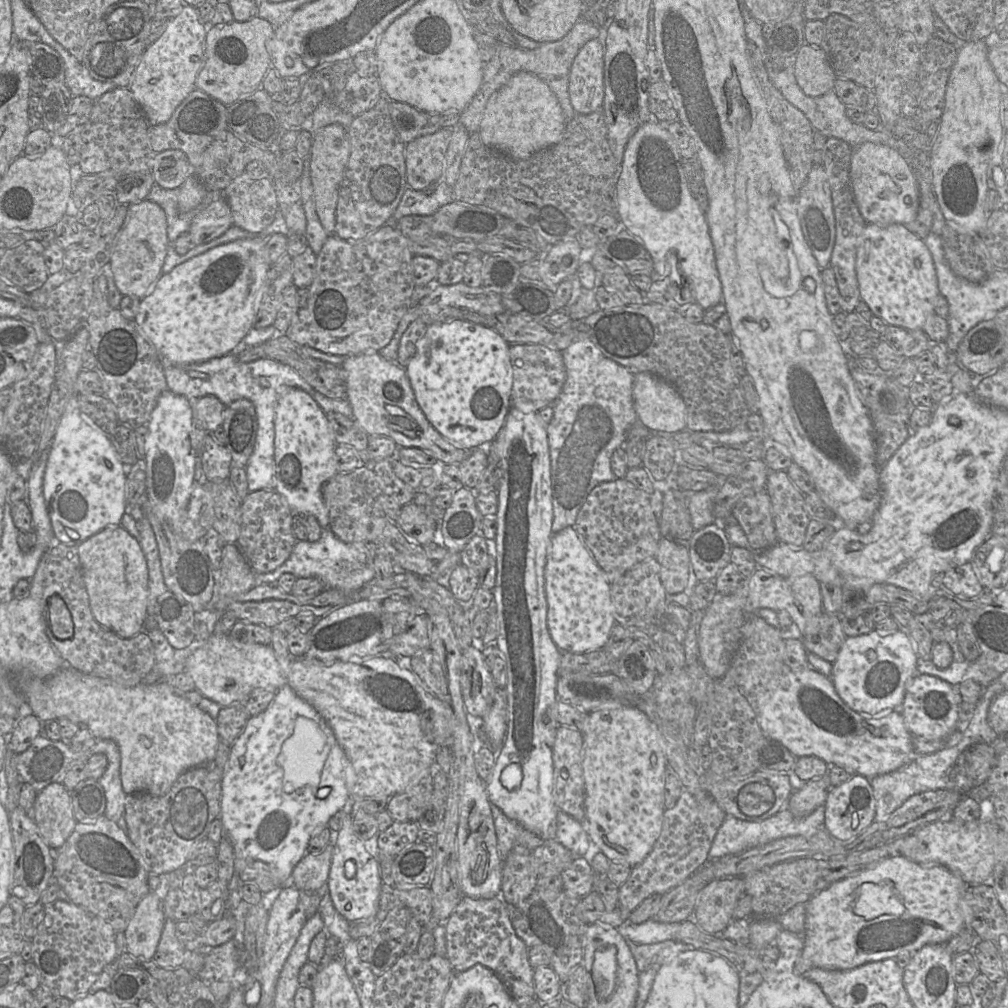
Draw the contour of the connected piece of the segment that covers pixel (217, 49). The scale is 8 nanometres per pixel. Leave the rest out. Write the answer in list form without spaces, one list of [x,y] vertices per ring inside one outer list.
[[[259,16],[245,22],[232,21],[224,25],[209,26],[205,41],[205,59],[196,79],[196,89],[229,106],[261,88],[271,67],[267,42],[274,31],[275,26]]]

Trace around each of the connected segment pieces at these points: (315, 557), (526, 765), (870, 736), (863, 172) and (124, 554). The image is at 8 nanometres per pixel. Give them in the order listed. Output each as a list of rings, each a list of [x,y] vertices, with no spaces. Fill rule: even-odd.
[[[328,528],[323,530],[321,538],[316,542],[298,541],[289,558],[276,570],[269,573],[255,573],[255,582],[256,585],[276,585],[281,575],[290,573],[296,578],[315,577],[323,582],[325,588],[352,593],[375,577],[373,559],[377,547],[381,546],[374,543],[345,543]]]
[[[511,408],[508,413],[504,425],[502,426],[499,434],[490,443],[490,449],[497,455],[498,466],[502,470],[502,477],[500,480],[500,488],[498,489],[498,511],[497,517],[497,535],[494,540],[496,549],[496,562],[497,562],[497,574],[496,584],[492,591],[493,599],[497,605],[498,612],[498,624],[499,635],[497,638],[497,644],[501,652],[504,654],[504,659],[507,668],[507,684],[505,686],[505,692],[507,697],[507,732],[502,742],[501,747],[496,751],[496,764],[493,770],[492,777],[488,783],[485,784],[486,793],[489,802],[492,805],[497,806],[501,811],[510,819],[518,822],[522,827],[531,833],[540,837],[543,841],[555,839],[556,834],[556,821],[559,809],[557,808],[553,795],[554,777],[553,777],[553,746],[556,737],[556,730],[558,724],[556,721],[556,701],[558,700],[556,695],[556,683],[559,672],[560,658],[562,651],[558,649],[553,642],[547,625],[548,605],[546,598],[545,588],[545,568],[549,555],[549,543],[552,539],[552,524],[553,524],[553,502],[552,502],[552,488],[551,488],[551,476],[550,476],[550,454],[549,454],[549,442],[547,433],[547,424],[538,416],[537,412],[525,413],[516,408]]]
[[[811,667],[791,670],[783,678],[777,678],[776,682],[776,686],[762,697],[758,722],[765,736],[779,741],[795,757],[816,756],[828,765],[844,768],[851,775],[871,779],[899,769],[917,755],[913,747],[913,735],[904,723],[900,708],[881,718],[865,718],[844,703],[830,677]]]
[[[866,142],[853,147],[850,177],[859,211],[867,223],[887,226],[912,222],[919,207],[919,191],[914,169],[894,148]]]
[[[121,525],[109,526],[77,546],[90,607],[96,621],[123,638],[145,630],[148,622],[148,568],[139,541]]]

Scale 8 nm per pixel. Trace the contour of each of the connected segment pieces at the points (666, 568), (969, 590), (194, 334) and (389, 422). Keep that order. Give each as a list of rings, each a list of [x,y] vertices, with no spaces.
[[[661,537],[655,559],[660,565],[660,579],[668,595],[683,592],[690,575],[690,557],[686,544]]]
[[[972,562],[952,567],[943,572],[943,586],[953,593],[975,598],[984,592],[984,587],[979,582]]]
[[[262,236],[226,243],[212,248],[162,274],[150,293],[141,299],[133,319],[161,358],[175,364],[195,364],[229,354],[253,327],[270,264]]]
[[[368,352],[347,356],[341,365],[346,375],[347,399],[351,405],[353,417],[358,425],[369,435],[383,435],[391,438],[398,448],[420,448],[430,453],[439,463],[461,463],[468,452],[442,437],[428,422],[420,409],[411,388],[405,368],[383,358],[379,352]]]

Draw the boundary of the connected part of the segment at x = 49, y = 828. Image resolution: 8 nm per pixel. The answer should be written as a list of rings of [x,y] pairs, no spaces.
[[[53,783],[37,794],[33,820],[51,850],[61,848],[75,829],[71,794],[62,783]]]

